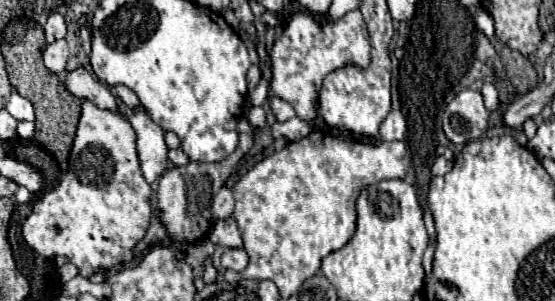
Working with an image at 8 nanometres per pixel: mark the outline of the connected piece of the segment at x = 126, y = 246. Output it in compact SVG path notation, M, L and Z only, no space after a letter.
M84 100L82 116L74 136L74 152L70 150L68 158L68 172L52 192L44 194L32 204L32 212L22 224L22 236L26 244L42 258L66 256L78 268L78 274L90 278L100 268L112 270L126 260L126 254L144 238L150 226L150 216L150 184L144 180L140 170L136 132L124 116L110 110L100 110L92 102Z

